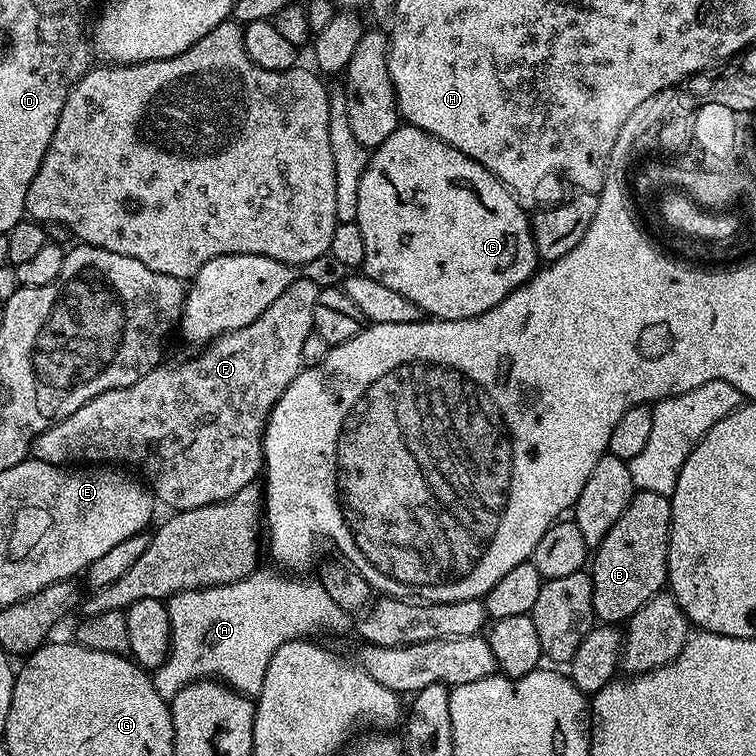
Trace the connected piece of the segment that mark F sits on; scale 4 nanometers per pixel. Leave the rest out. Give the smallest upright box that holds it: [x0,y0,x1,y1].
[31,278,320,512]

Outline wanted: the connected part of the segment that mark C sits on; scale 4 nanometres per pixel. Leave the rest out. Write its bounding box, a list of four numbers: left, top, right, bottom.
[354,124,538,320]

